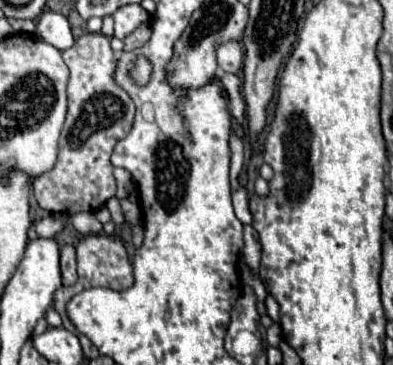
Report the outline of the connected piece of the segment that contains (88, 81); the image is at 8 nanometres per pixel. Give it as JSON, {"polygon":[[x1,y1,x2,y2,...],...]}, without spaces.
{"polygon":[[85,34,81,36,71,48,61,52,71,76,67,84,67,96,69,96,69,110,67,118,61,130,59,138,59,160,53,170,39,176,33,182,33,196,39,202,39,206,47,212,59,212,59,214,75,214,75,212,95,212,99,210,109,198,115,196,115,178,113,178,113,166,111,166,111,152,119,140,123,140,133,124,135,104,129,98,129,94,115,82,113,74,117,68,117,58,111,46,109,38,103,34]]}

